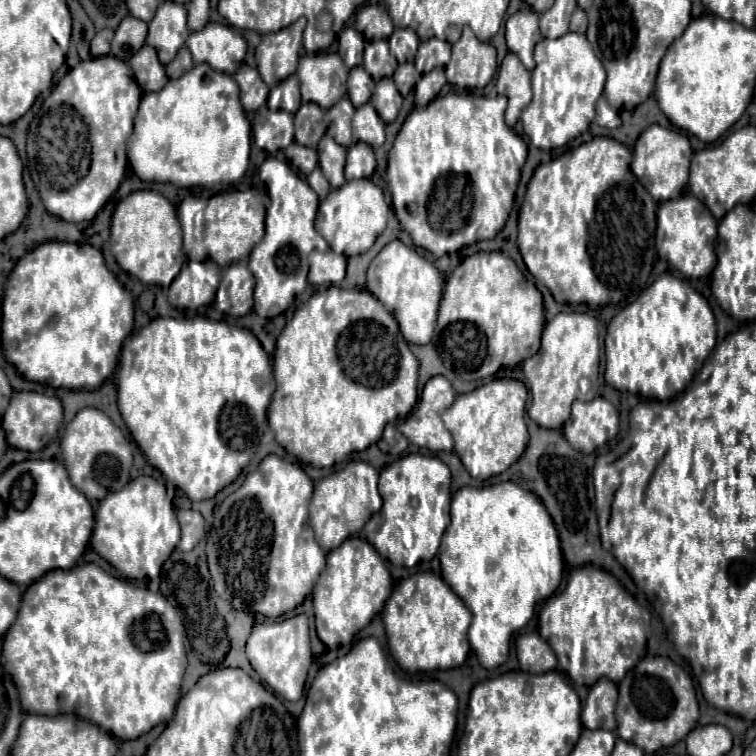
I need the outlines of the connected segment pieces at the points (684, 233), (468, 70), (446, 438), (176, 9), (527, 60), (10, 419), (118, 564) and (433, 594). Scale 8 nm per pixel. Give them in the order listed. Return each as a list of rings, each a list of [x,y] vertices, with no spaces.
[[[682,195],[672,201],[664,201],[658,207],[658,229],[656,229],[656,247],[666,253],[666,259],[686,277],[708,277],[716,265],[714,241],[716,241],[718,221],[710,209],[696,199],[694,195]]]
[[[464,27],[462,37],[452,45],[451,56],[445,74],[447,82],[457,88],[482,89],[497,73],[496,49],[490,43],[478,41],[470,27]]]
[[[432,377],[420,395],[420,403],[398,427],[400,433],[416,447],[428,451],[450,451],[452,437],[442,423],[442,411],[448,409],[456,393],[446,377]]]
[[[164,1],[154,19],[148,23],[146,43],[158,51],[162,65],[170,63],[180,47],[184,47],[190,31],[186,27],[186,9],[174,1]]]
[[[520,9],[506,21],[506,43],[508,49],[518,55],[522,65],[532,71],[534,69],[534,47],[542,41],[540,33],[540,15],[532,9]]]
[[[22,391],[14,393],[10,399],[10,405],[4,413],[2,427],[6,431],[6,439],[12,447],[24,449],[24,451],[40,451],[44,449],[58,433],[62,423],[62,403],[58,397],[48,397],[44,393],[34,391]]]
[[[142,475],[142,477],[132,479],[118,493],[110,493],[110,497],[104,497],[95,511],[95,524],[90,545],[102,559],[106,559],[118,569],[121,578],[131,580],[159,577],[164,561],[170,557],[178,541],[180,541],[180,525],[178,525],[174,507],[166,497],[164,485],[158,483],[154,477]]]
[[[432,571],[402,579],[384,605],[382,621],[390,653],[404,671],[416,673],[460,667],[470,653],[468,627],[472,613],[446,581]]]

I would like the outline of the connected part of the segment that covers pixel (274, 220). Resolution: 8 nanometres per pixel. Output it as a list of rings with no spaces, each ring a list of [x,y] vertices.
[[[268,157],[258,175],[268,187],[270,207],[266,211],[266,235],[250,253],[250,271],[256,279],[254,311],[260,317],[272,319],[284,313],[308,285],[308,255],[314,249],[314,239],[318,235],[314,229],[318,195],[290,169],[286,160]]]

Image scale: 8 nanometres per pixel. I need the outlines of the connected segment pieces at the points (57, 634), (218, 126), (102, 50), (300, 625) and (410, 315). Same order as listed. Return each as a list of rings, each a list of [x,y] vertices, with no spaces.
[[[83,563],[72,569],[54,569],[26,589],[18,617],[4,635],[2,665],[18,687],[24,711],[38,715],[78,713],[118,739],[138,739],[174,715],[186,669],[182,639],[180,613],[162,593],[112,577],[95,563]]]
[[[206,63],[194,65],[194,69],[186,71],[180,79],[168,81],[158,93],[144,93],[134,119],[134,133],[128,149],[128,161],[134,173],[142,181],[174,183],[178,187],[202,185],[214,189],[214,192],[240,181],[248,169],[250,123],[244,115],[238,93],[238,85],[230,75],[210,69]]]
[[[102,29],[96,33],[96,37],[92,39],[92,49],[90,53],[94,57],[100,57],[100,55],[108,55],[110,53],[110,41],[114,37],[114,31],[112,29]]]
[[[296,615],[278,623],[258,623],[254,625],[248,643],[246,657],[258,677],[272,687],[286,701],[298,701],[304,693],[304,683],[308,677],[308,669],[312,665],[312,651],[308,639],[308,617]]]
[[[396,239],[388,243],[370,263],[366,289],[376,295],[386,305],[386,309],[390,309],[406,341],[416,345],[426,345],[432,341],[434,325],[437,324],[438,303],[444,289],[444,277],[432,261],[424,259],[420,253]]]

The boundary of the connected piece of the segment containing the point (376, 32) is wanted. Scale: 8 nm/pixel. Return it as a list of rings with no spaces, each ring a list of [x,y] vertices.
[[[364,5],[356,13],[356,29],[368,39],[388,39],[394,31],[394,23],[384,7]]]

